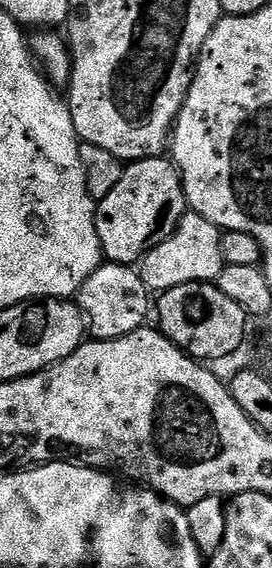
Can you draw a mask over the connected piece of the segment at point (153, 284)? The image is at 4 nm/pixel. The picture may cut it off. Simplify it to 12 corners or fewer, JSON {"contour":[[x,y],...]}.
{"contour":[[188,212],[142,257],[152,292],[217,283],[223,231]]}

